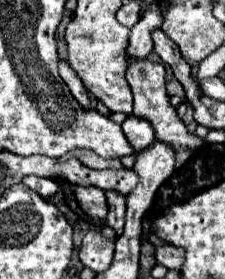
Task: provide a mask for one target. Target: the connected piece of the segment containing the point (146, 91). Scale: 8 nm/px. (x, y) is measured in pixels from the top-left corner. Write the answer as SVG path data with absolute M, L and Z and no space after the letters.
M146 59L144 61L134 61L134 63L128 65L126 79L128 79L130 89L134 93L134 111L132 111L132 115L140 117L140 119L146 119L152 125L158 141L164 141L174 151L180 151L180 149L200 151L204 147L204 141L198 135L188 131L186 123L178 117L176 107L170 105L170 97L166 95L166 87L164 87L164 67L162 65L150 63Z

